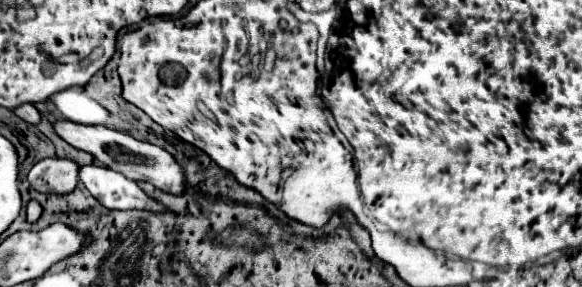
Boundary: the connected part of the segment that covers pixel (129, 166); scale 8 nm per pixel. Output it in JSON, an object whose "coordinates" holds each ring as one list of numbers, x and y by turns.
{"coordinates":[[56,120,54,132,64,142,74,146,76,150,84,150,84,152,92,154,100,164,104,164,110,170,116,170,116,172,124,174,130,180,148,182,148,184,156,186,158,190,172,192,172,194,182,194,184,192,182,168,176,164,176,160,164,148,158,148,150,142,140,142,140,140,128,136,128,134,122,134,118,130,110,130,106,126,76,124,76,122,70,122,70,120]]}

